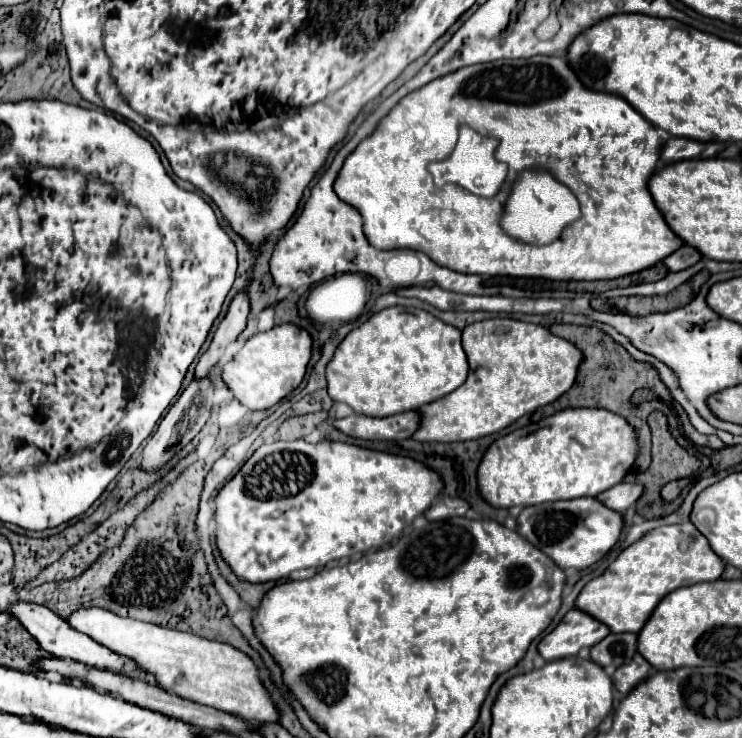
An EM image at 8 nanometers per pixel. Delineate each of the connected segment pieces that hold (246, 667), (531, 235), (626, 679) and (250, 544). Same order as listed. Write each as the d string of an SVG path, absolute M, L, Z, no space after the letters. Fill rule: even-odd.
M102 607L78 609L70 617L66 617L66 621L78 633L94 637L94 641L100 641L100 645L112 649L112 653L132 657L132 661L136 661L136 665L140 665L144 673L152 673L152 677L156 677L156 683L170 693L176 693L200 705L240 715L248 721L278 719L274 703L258 679L256 665L246 653L230 645L208 641L192 633L144 623L132 617L120 617Z
M536 55L528 59L508 59L464 67L408 93L386 117L380 119L374 133L362 139L346 157L334 181L334 191L344 203L354 205L354 209L362 213L364 235L376 249L406 247L422 251L438 265L458 273L542 277L552 281L616 279L656 265L682 245L682 241L668 229L662 213L656 209L648 193L648 179L656 171L660 147L660 131L622 97L588 91L578 81L576 73L572 73L566 65L564 57ZM460 123L468 123L480 133L498 139L496 159L508 165L510 185L504 185L492 199L470 195L458 185L438 189L426 169L434 157L448 157L452 153Z
M636 653L636 657L632 657L630 663L622 665L620 669L614 671L614 675L612 675L614 687L616 687L622 695L626 695L636 683L640 683L642 679L646 679L646 677L650 675L650 671L652 671L650 663L648 663L642 655Z
M302 439L264 443L214 499L218 525L216 547L238 579L250 583L286 579L290 571L324 567L330 561L354 557L356 553L390 543L414 517L430 507L440 489L440 475L408 457L378 453L338 441L322 441L316 445Z

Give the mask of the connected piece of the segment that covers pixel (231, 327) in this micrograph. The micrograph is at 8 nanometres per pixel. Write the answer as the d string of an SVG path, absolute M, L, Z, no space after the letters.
M240 293L234 297L230 309L228 309L228 315L224 317L224 321L218 325L216 333L214 333L214 339L208 347L208 351L200 357L198 365L196 365L196 373L194 373L194 379L206 379L210 375L210 369L222 359L230 339L236 339L236 335L242 333L242 329L246 327L246 317L248 317L248 311L250 311L250 305L248 305L248 295L246 293Z

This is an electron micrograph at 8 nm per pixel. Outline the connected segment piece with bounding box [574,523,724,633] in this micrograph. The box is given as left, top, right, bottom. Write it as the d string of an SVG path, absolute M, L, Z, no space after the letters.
M692 523L662 525L626 547L600 577L588 581L574 607L610 627L612 633L638 633L664 595L678 587L714 581L722 571L722 559Z

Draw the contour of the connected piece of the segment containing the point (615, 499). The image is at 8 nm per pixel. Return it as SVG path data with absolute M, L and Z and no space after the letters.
M618 483L612 489L598 495L598 501L608 505L608 509L616 509L618 513L624 513L628 507L636 503L636 499L642 495L642 487L636 483Z

